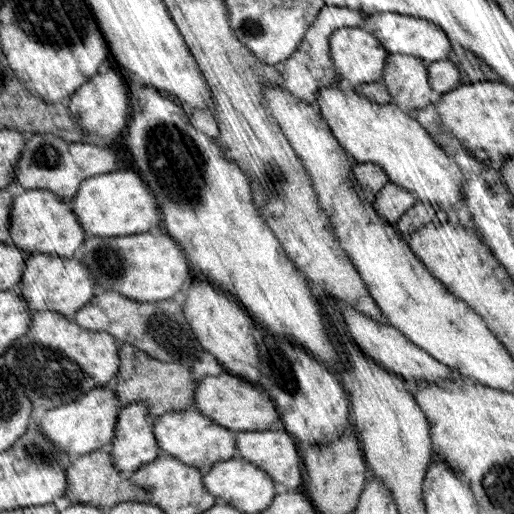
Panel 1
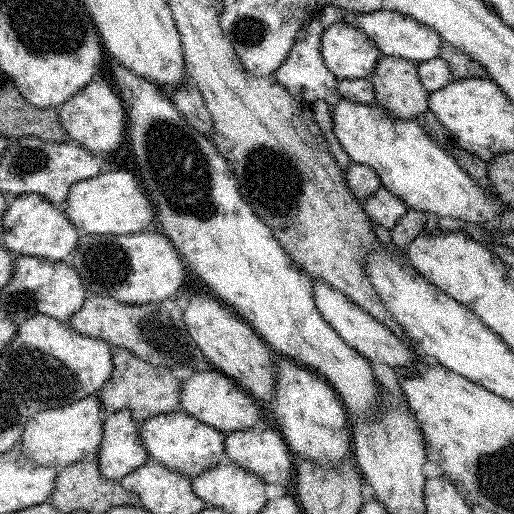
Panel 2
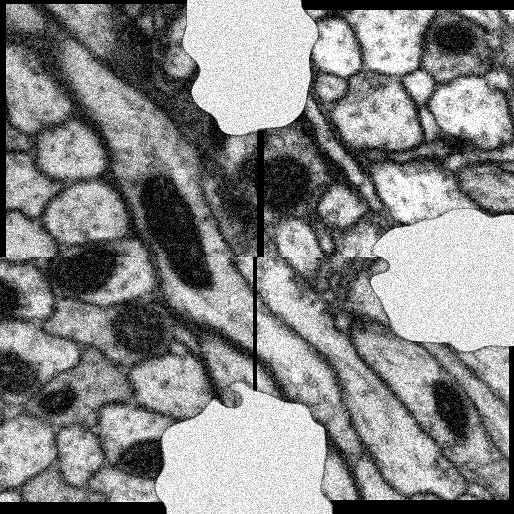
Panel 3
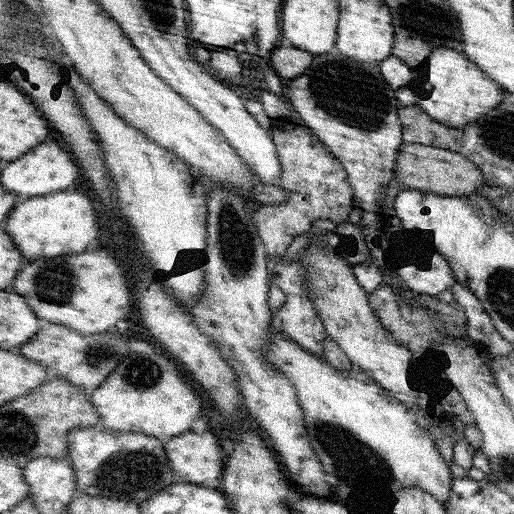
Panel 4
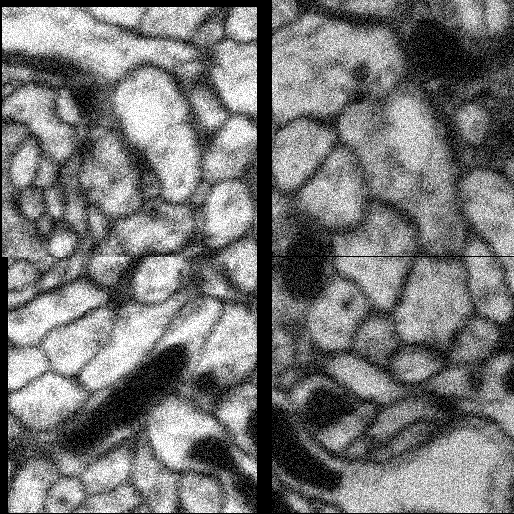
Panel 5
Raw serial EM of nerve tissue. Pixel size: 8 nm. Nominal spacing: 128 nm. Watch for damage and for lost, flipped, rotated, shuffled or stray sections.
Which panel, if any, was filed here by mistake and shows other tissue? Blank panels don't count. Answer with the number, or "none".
5

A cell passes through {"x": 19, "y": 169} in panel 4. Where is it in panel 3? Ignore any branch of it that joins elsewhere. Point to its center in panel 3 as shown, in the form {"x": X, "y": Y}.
{"x": 72, "y": 151}

